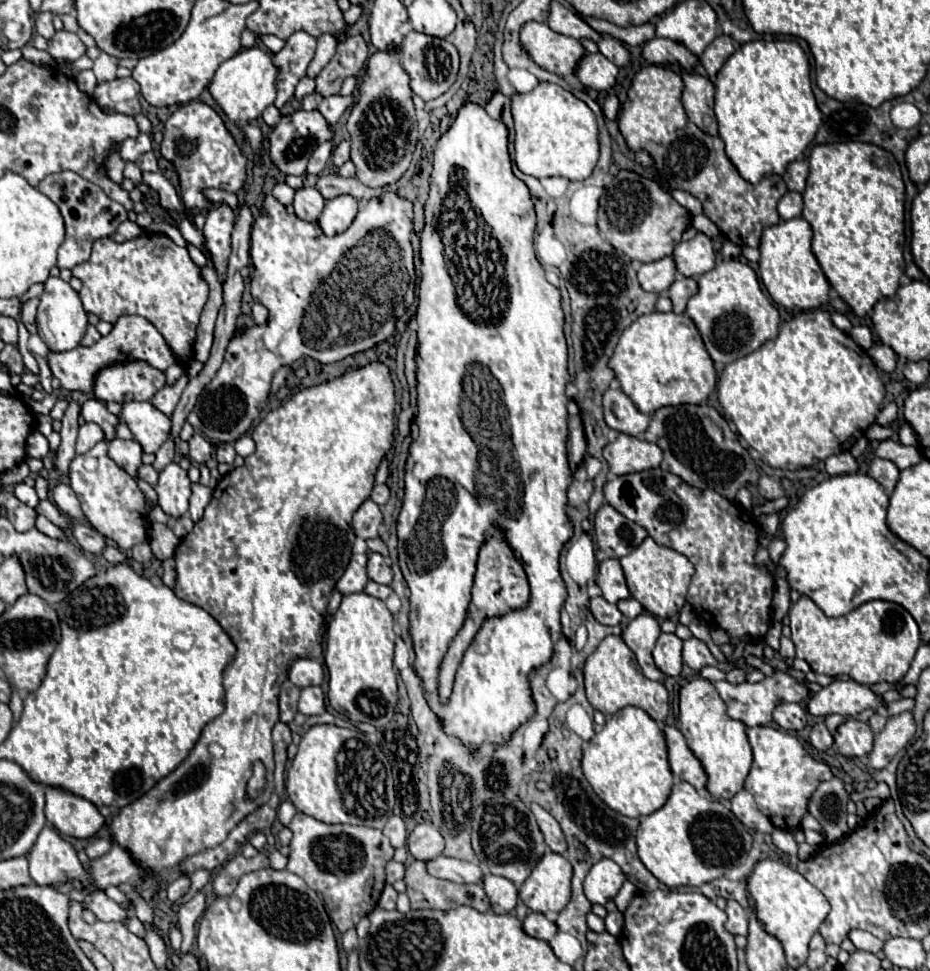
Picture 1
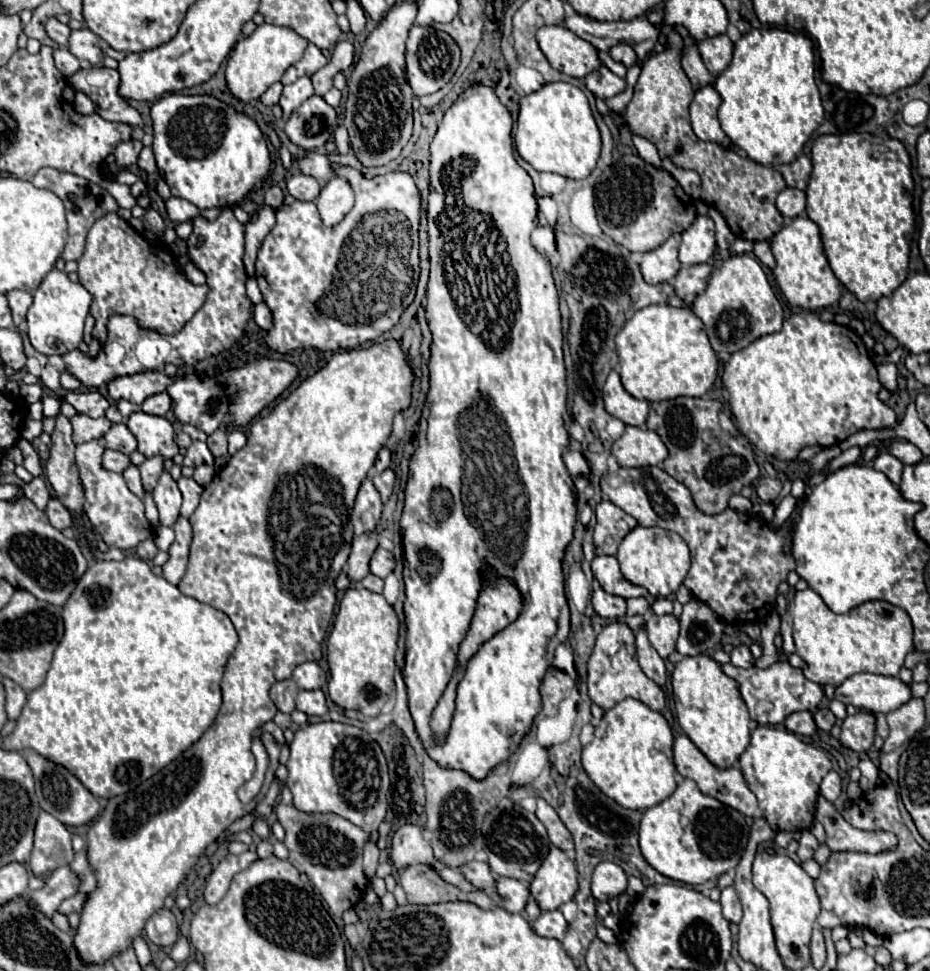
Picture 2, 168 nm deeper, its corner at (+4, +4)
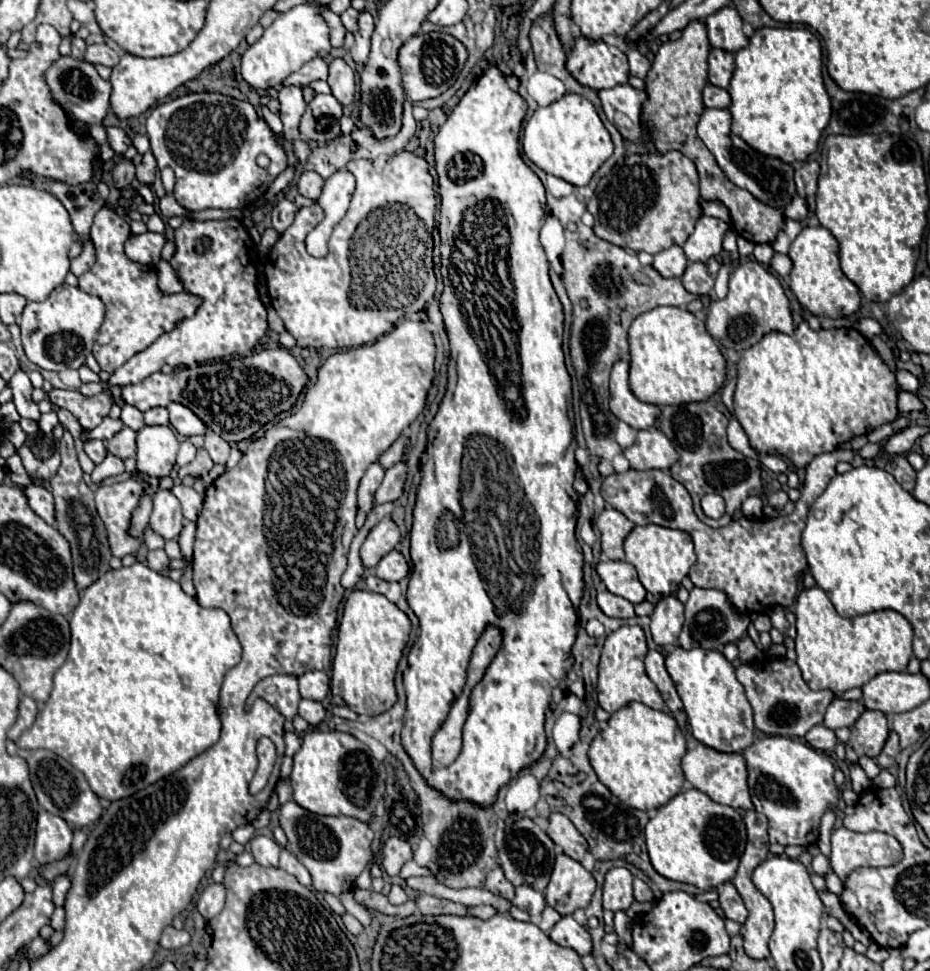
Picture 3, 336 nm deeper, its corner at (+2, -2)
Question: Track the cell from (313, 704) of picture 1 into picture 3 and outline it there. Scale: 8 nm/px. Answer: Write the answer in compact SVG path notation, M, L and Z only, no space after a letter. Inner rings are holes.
M301 699L301 703L299 703L299 715L309 725L319 725L325 719L325 707L319 701L313 701L313 699Z

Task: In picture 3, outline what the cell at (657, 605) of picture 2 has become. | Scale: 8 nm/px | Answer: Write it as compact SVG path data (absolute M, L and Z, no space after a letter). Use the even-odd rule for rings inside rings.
M605 561L605 563L597 565L597 573L613 595L625 597L633 605L645 601L647 591L643 589L643 585L637 577L637 569L631 563L627 563L627 561Z

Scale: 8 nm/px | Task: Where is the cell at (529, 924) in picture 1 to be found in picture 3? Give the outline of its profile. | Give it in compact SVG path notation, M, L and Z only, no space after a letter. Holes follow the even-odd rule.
M565 915L551 931L549 935L555 943L563 945L563 947L571 947L575 949L579 955L589 955L593 949L593 941L591 935L587 933L587 929L583 925L579 925L571 915Z

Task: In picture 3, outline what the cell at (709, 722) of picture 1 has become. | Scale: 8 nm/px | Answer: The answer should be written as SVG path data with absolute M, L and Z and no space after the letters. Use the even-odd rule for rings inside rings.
M675 649L665 657L665 669L677 685L677 693L685 705L689 725L695 739L715 747L717 751L739 753L747 749L755 735L753 711L745 697L743 685L735 677L735 667L715 649Z

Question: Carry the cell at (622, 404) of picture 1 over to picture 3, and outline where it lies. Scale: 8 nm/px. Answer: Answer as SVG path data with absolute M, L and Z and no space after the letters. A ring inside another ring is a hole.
M617 361L613 365L609 389L609 407L615 417L619 417L637 431L653 427L661 409L657 405L643 403L633 395L633 391L629 389L629 361Z

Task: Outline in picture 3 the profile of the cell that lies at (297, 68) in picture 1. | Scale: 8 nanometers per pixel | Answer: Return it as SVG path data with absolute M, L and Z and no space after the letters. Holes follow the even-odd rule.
M311 59L307 61L289 81L289 85L305 85L317 79L327 79L327 63L323 59Z

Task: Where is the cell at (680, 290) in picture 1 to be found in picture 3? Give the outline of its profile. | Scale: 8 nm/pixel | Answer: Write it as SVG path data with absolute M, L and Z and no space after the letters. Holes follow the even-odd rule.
M715 257L703 263L689 263L681 281L687 287L687 291L691 291L693 295L707 295L713 291L713 283L715 283L719 267L721 263Z

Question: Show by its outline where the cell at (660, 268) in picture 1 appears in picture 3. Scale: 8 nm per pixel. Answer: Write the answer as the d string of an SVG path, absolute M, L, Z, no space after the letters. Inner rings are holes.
M673 245L661 253L655 255L653 267L663 275L663 277L681 277L683 271L687 269L687 257L685 251L679 245Z

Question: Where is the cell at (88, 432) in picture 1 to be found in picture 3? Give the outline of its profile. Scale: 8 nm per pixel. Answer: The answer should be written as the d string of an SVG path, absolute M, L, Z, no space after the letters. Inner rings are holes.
M105 417L101 421L99 427L95 427L93 431L83 431L83 441L85 439L101 439L101 441L109 441L117 431L123 429L123 421L121 419L111 419L111 417Z

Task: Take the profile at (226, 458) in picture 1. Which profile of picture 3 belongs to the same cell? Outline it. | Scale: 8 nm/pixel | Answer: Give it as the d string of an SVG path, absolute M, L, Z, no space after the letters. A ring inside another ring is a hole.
M213 431L205 433L205 449L207 449L207 453L211 455L211 459L215 463L221 463L221 465L227 463L227 459L229 459L229 443L223 441L219 435L215 435Z

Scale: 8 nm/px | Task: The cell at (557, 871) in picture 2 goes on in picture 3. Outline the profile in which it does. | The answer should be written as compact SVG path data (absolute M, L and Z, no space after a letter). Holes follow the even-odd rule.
M559 853L545 889L545 901L561 915L571 915L575 909L585 909L595 893L593 875L575 859Z

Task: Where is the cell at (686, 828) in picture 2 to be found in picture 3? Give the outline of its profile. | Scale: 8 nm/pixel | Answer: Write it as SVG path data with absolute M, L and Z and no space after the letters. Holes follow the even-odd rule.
M689 789L675 795L661 807L657 817L649 819L645 837L651 863L659 875L707 891L727 883L735 875L747 833L739 811L711 801L699 789Z

